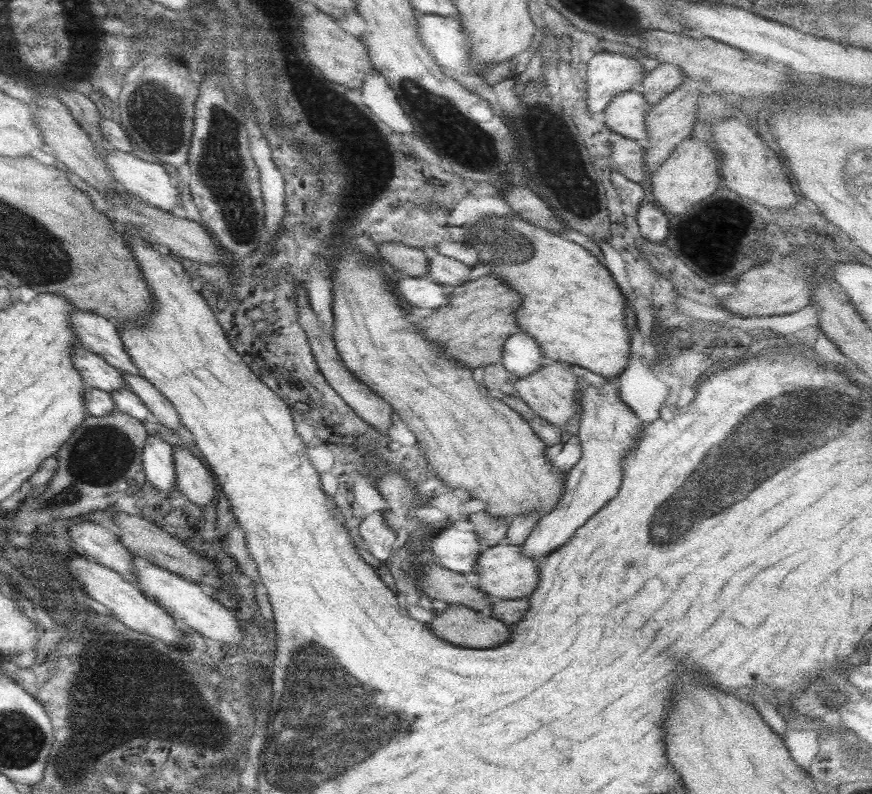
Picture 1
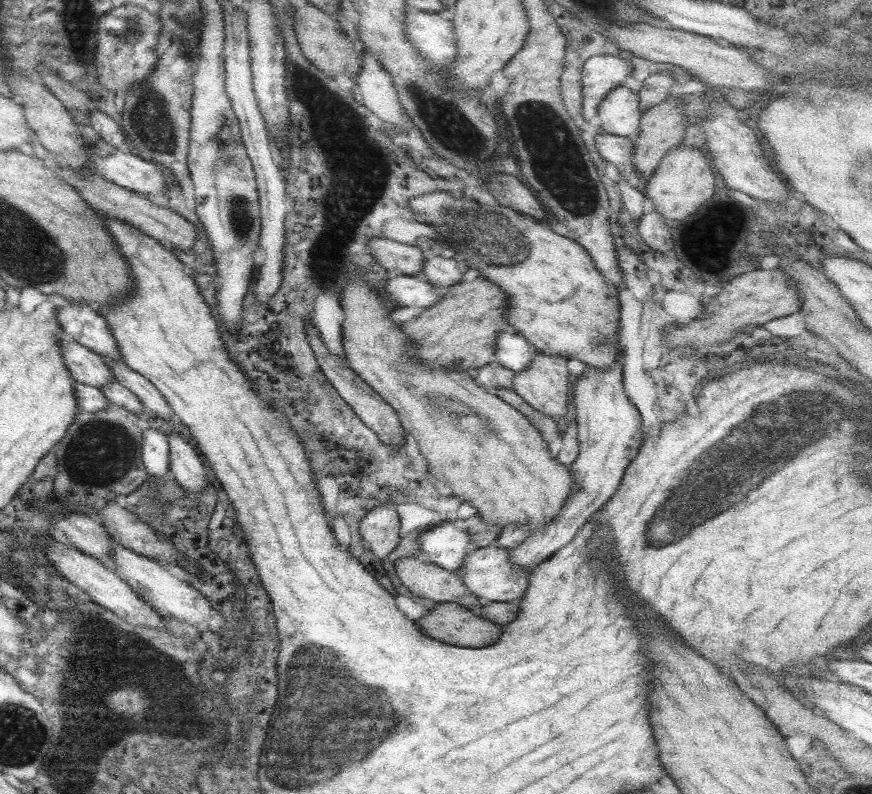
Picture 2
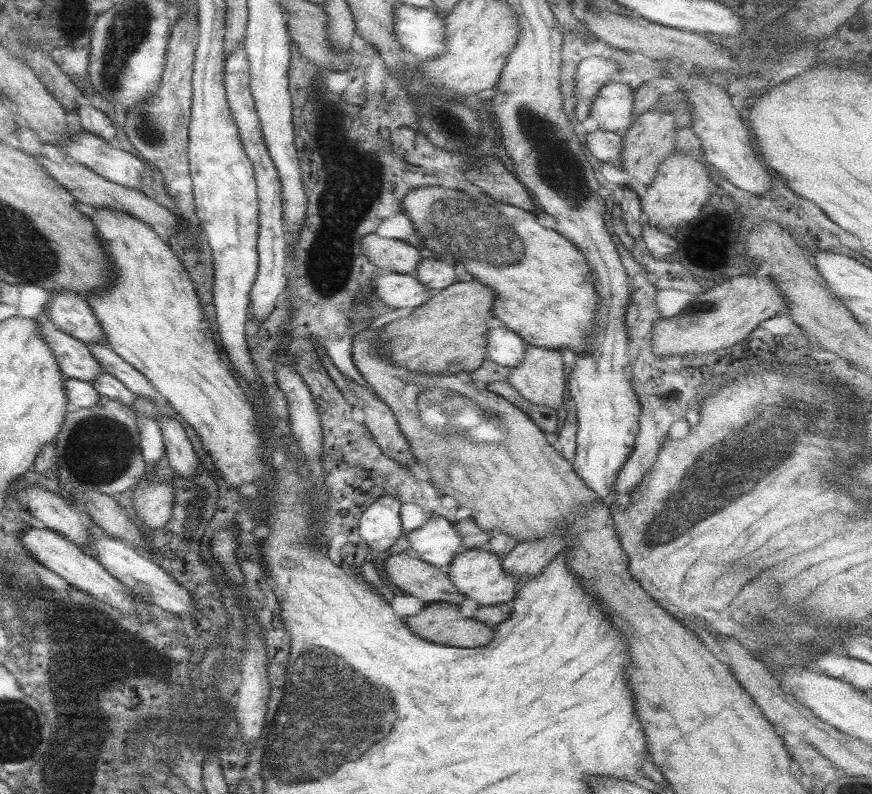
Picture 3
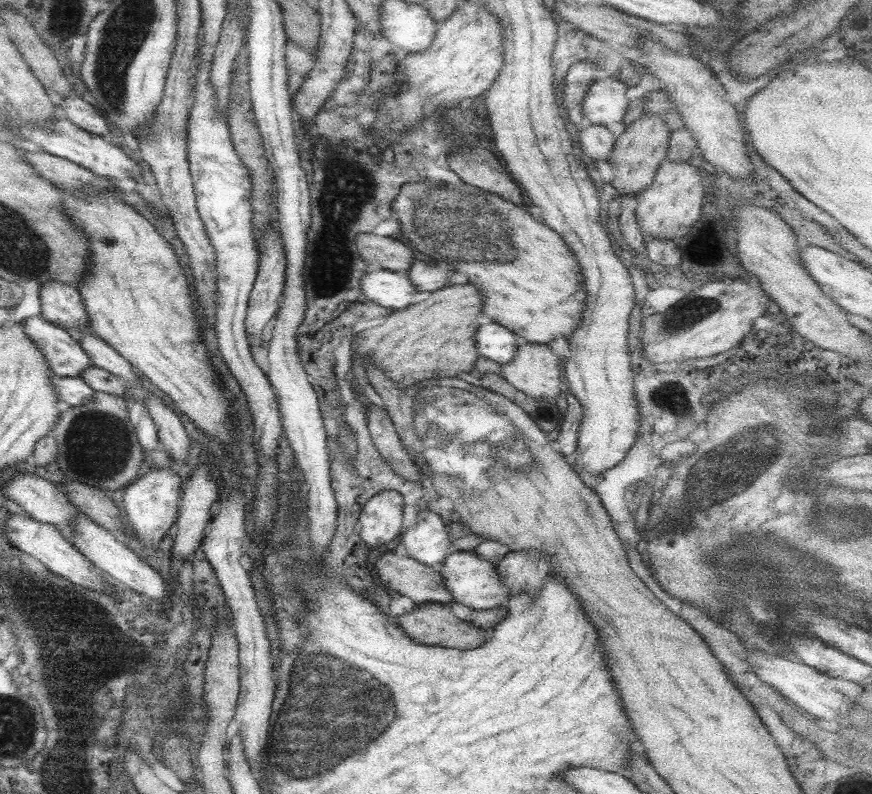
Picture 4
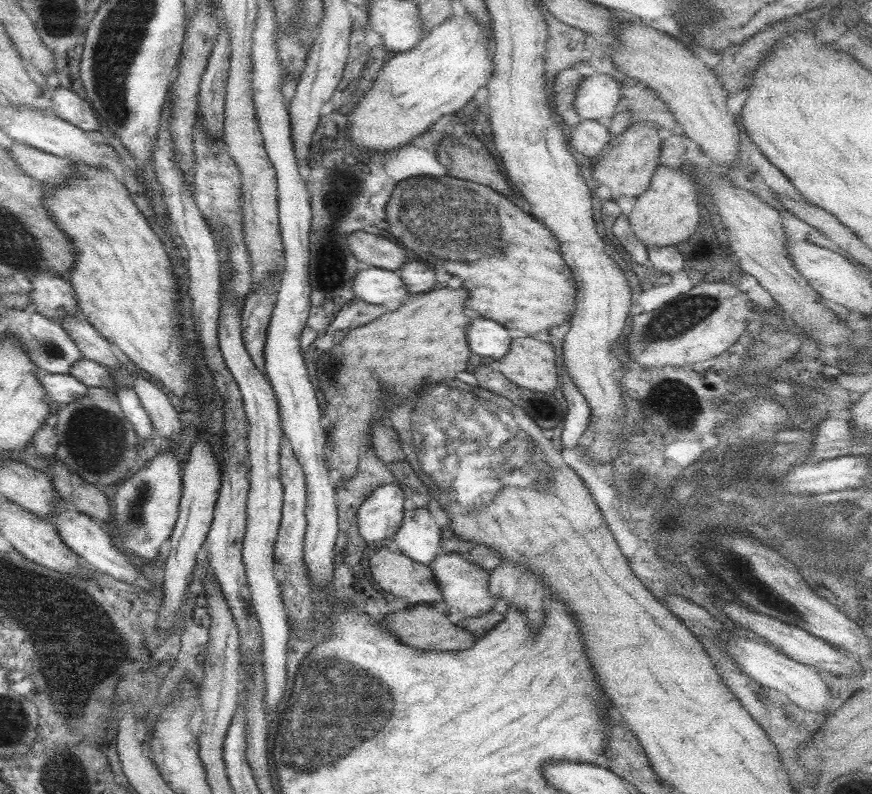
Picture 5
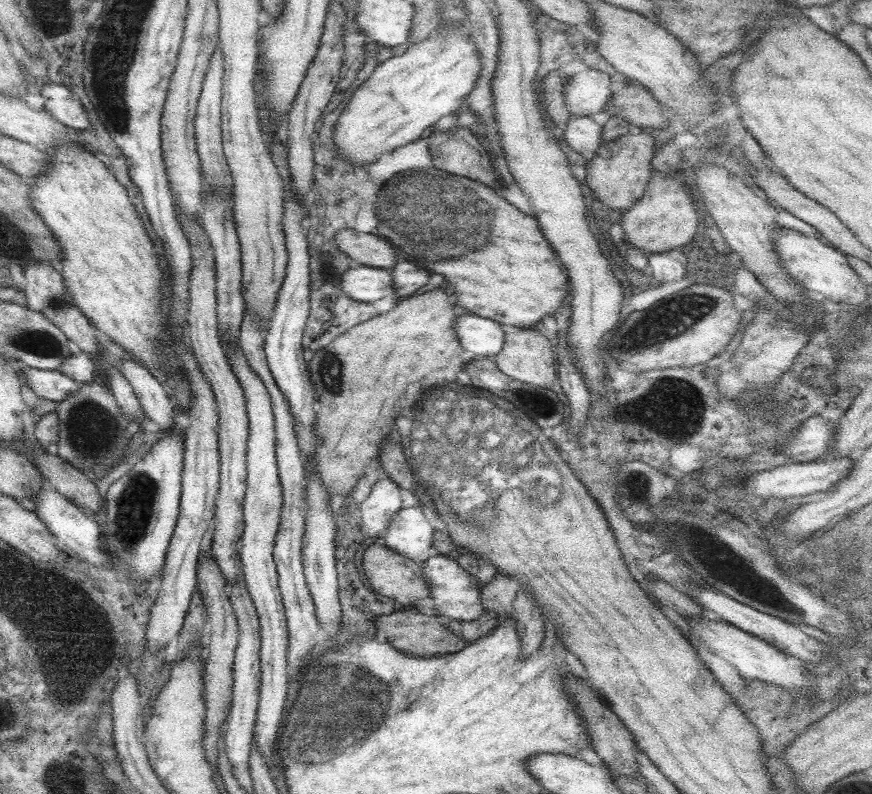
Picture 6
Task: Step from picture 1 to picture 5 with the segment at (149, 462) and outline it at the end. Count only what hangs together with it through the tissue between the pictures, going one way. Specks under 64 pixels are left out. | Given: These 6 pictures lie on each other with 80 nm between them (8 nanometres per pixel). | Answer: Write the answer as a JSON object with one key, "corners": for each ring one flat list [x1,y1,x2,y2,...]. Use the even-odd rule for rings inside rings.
{"corners":[[116,386,116,389,113,392,126,421,132,426,139,442,147,440,153,434,151,432,151,423,145,409,141,407,137,395,135,395,132,388,127,386]]}

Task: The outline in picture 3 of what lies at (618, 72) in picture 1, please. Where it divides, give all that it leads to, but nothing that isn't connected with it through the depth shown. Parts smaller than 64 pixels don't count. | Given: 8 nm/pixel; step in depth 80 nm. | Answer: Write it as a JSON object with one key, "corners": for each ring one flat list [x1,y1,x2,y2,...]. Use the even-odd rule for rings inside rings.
{"corners":[[587,57,578,62,578,66,574,74,574,93,573,93,573,116,582,124,590,123,588,128,593,128,594,123,588,116,589,105,595,96,596,90,605,84,608,80,614,80,619,72,619,66,614,59,606,57]]}

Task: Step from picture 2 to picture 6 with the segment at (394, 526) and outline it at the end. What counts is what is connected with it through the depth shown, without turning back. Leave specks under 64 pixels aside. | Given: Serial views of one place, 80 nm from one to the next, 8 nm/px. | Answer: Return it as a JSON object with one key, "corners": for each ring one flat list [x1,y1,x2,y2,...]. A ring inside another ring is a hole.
{"corners":[[387,477,375,482,365,500,359,503,360,526,369,538,379,540,391,515,400,509,399,487]]}

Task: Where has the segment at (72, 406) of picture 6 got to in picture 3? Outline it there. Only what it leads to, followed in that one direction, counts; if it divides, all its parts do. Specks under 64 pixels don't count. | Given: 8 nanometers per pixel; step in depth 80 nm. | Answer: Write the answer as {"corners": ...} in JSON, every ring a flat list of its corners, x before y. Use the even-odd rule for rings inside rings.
{"corners":[[101,395,91,408,67,411,52,442,39,447,31,470,42,474,55,468,60,486,67,484,107,496,135,487,146,469,139,452,135,417,132,409]]}

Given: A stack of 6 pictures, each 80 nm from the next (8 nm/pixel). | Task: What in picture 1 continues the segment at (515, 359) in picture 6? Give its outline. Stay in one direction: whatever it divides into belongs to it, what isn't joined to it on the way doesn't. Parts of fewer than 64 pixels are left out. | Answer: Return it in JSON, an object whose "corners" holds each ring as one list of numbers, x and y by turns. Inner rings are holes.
{"corners":[[544,361,533,373,518,378,513,383,514,396,533,411,539,418,556,426,559,430,578,410,577,377,571,367,564,362]]}

